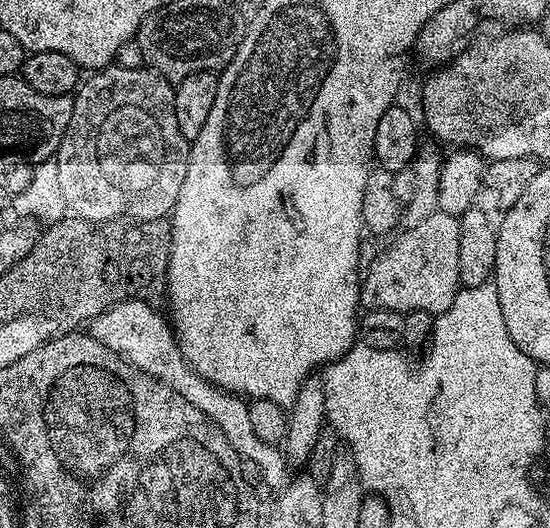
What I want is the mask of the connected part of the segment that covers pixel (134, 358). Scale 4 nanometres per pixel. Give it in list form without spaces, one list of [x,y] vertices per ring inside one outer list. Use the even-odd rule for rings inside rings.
[[[143,299],[118,301],[112,309],[106,309],[90,322],[89,332],[92,337],[105,343],[105,347],[112,349],[121,359],[153,375],[155,379],[165,383],[165,387],[173,387],[177,395],[189,399],[189,403],[193,403],[193,407],[197,407],[197,411],[205,414],[213,424],[219,427],[225,439],[233,443],[233,447],[239,452],[244,462],[252,461],[263,472],[263,477],[269,484],[285,484],[287,465],[289,466],[288,458],[279,445],[265,443],[265,439],[260,439],[253,432],[247,410],[248,402],[242,396],[218,389],[216,385],[211,385],[201,375],[197,375],[197,371],[193,371],[193,367],[185,359],[168,318],[159,317],[158,311],[151,305],[154,304]]]

